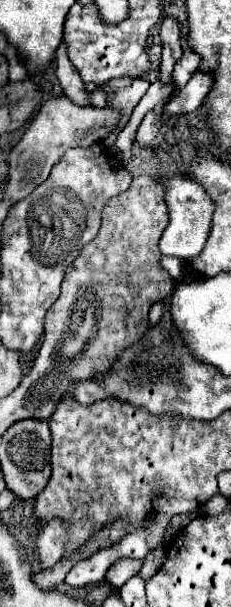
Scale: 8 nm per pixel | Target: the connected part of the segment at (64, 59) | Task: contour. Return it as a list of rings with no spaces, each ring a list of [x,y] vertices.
[[[61,43],[61,47],[57,49],[57,79],[59,79],[59,85],[63,89],[63,93],[73,101],[73,103],[79,103],[79,105],[89,105],[89,93],[85,89],[85,83],[81,81],[79,73],[75,71],[75,67],[71,65],[69,57],[67,57],[67,47],[65,43]]]

